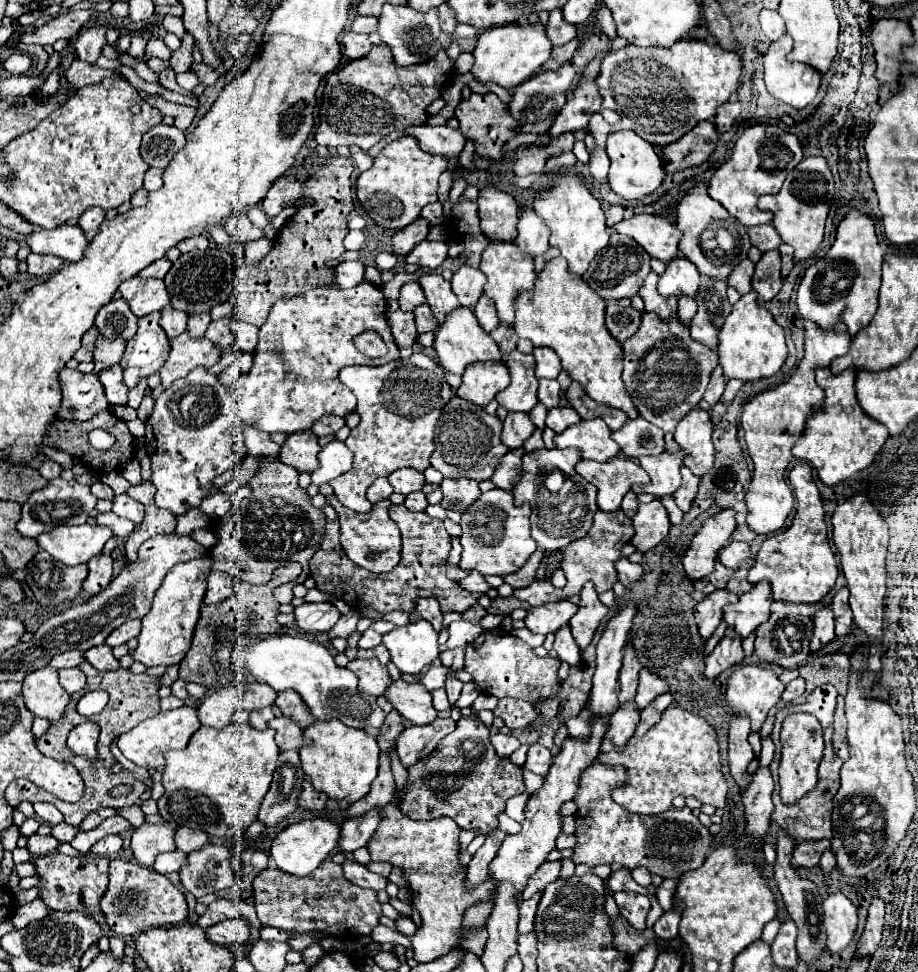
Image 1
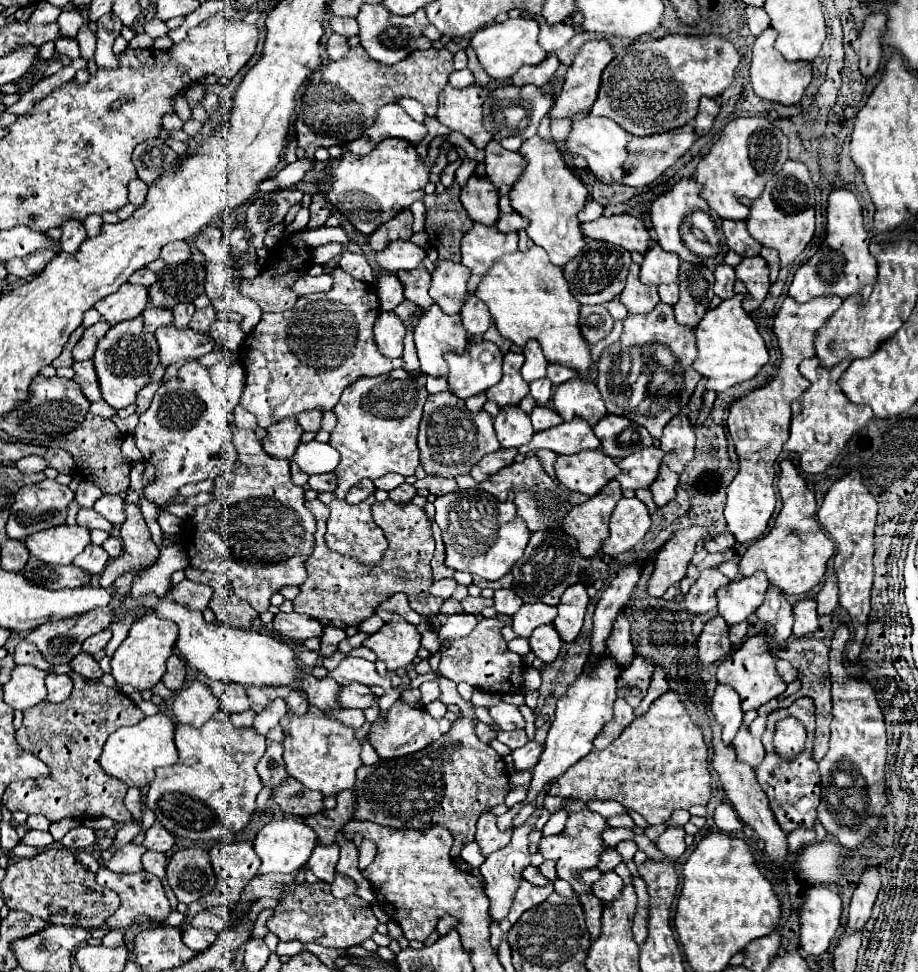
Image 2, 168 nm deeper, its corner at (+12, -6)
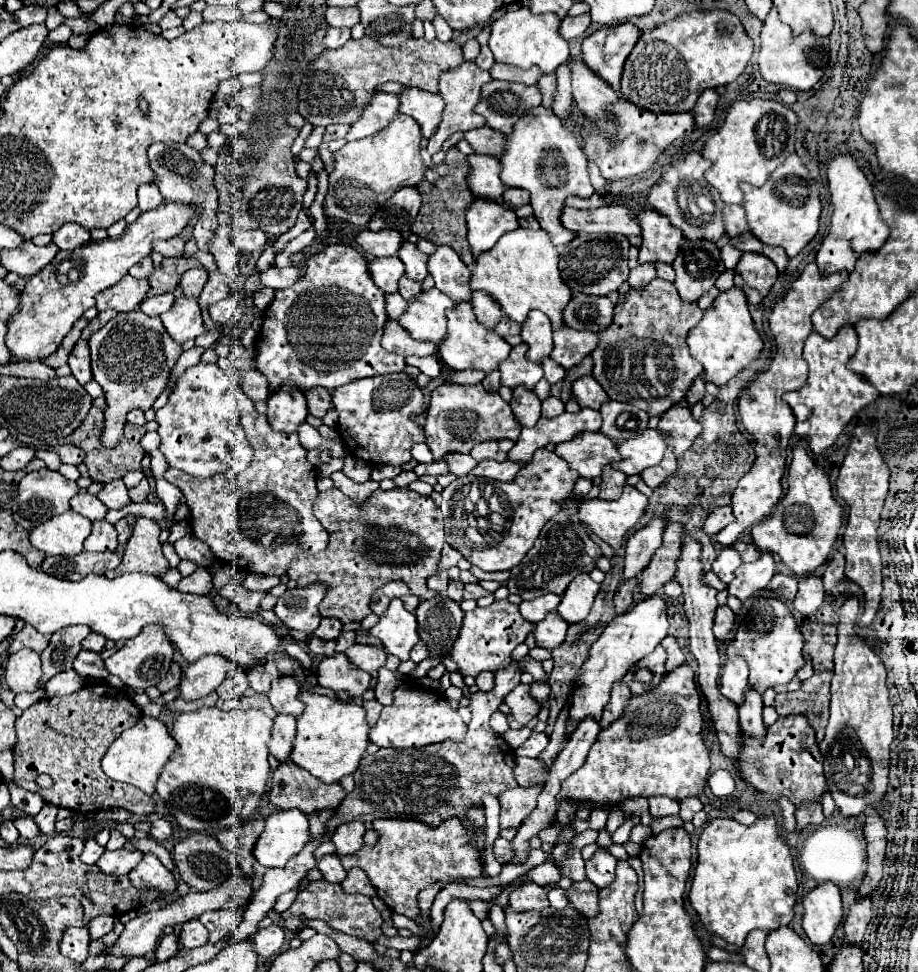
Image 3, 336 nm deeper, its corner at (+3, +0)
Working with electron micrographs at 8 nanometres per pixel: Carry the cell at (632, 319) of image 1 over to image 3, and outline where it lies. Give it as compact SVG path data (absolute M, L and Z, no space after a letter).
M575 294L563 312L565 324L575 330L589 330L589 332L603 332L613 324L615 304L605 296L589 296L589 294Z

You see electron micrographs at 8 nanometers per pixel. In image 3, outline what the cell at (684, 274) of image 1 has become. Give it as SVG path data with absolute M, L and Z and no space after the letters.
M653 208L641 210L637 220L639 220L639 226L643 230L643 236L641 236L643 244L639 248L641 250L639 262L641 264L647 264L647 262L673 264L673 260L679 252L681 240L683 240L681 230L671 226L667 222L667 218L663 218L663 214L659 214Z

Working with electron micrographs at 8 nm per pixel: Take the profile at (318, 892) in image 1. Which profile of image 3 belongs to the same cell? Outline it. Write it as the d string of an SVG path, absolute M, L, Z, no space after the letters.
M327 880L309 882L309 886L297 894L293 906L281 914L281 918L283 918L283 926L293 934L301 932L307 926L305 924L307 920L319 918L319 920L325 920L331 928L345 932L349 936L363 938L367 942L375 942L379 936L383 936L383 930L381 930L383 918L381 918L379 910L373 906L371 898L367 898L363 894L347 894L347 892L343 892L341 884L331 884Z

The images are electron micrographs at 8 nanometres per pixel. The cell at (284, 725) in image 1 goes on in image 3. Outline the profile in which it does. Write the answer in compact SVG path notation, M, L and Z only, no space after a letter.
M279 678L271 684L267 696L277 714L291 714L297 718L303 712L303 704L297 700L297 694L299 684L295 682L295 678Z

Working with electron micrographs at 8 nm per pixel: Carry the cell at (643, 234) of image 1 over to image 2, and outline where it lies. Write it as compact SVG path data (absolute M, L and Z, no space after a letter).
M620 214L620 216L600 216L592 222L580 224L584 240L604 240L616 246L626 248L628 252L640 252L644 254L652 238L648 236L648 230L642 220L630 216L630 214Z

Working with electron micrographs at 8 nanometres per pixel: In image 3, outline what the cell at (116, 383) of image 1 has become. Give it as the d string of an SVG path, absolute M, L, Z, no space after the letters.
M79 340L75 344L75 350L71 352L71 358L69 358L69 366L71 366L71 374L77 378L77 382L81 386L93 380L93 374L91 374L91 354L89 354L89 344L87 342Z

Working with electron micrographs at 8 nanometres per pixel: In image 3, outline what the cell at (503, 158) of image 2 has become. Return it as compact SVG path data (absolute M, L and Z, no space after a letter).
M487 126L465 132L465 140L473 146L473 150L477 154L489 154L489 156L497 156L497 158L503 158L503 154L505 154L503 152L505 150L505 134L499 134L497 130L491 130Z

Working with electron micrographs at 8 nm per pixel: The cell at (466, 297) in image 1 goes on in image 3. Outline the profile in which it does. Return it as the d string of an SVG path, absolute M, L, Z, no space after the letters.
M439 246L435 254L429 256L429 274L435 280L435 288L453 298L457 304L471 300L471 270L459 258L451 246Z

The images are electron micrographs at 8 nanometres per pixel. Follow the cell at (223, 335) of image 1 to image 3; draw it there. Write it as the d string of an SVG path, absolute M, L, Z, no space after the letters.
M211 272L207 286L203 288L203 294L199 296L199 308L201 310L207 310L209 306L217 304L219 300L223 300L229 294L229 286L225 282L229 282L229 276L219 274L219 272Z

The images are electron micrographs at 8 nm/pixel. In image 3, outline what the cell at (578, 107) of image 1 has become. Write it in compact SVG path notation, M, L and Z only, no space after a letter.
M633 24L603 26L583 40L583 62L585 66L605 80L613 90L619 88L623 62L639 40L639 28Z

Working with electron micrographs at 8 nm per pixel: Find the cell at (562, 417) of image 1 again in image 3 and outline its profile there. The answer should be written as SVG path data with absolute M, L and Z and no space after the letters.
M549 396L547 400L543 400L543 410L541 410L543 418L553 418L553 416L559 416L563 412L565 412L565 402L561 398Z

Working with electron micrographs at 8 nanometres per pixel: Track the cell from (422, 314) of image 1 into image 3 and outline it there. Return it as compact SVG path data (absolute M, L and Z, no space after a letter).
M401 278L399 280L399 294L407 300L407 302L413 302L415 296L421 292L421 286L417 282L411 282L411 278Z

